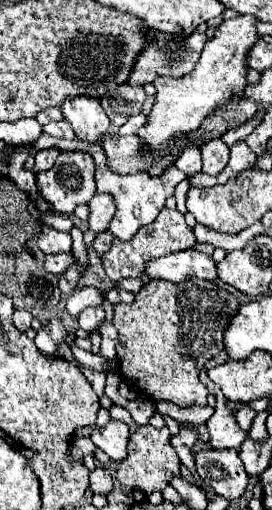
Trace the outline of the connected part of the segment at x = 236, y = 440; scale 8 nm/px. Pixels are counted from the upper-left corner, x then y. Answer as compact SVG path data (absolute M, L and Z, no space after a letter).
M219 395L219 403L215 403L215 413L205 423L211 435L209 447L239 451L241 443L247 437L247 433L235 421L235 411L241 407L243 403L231 403L225 395Z

